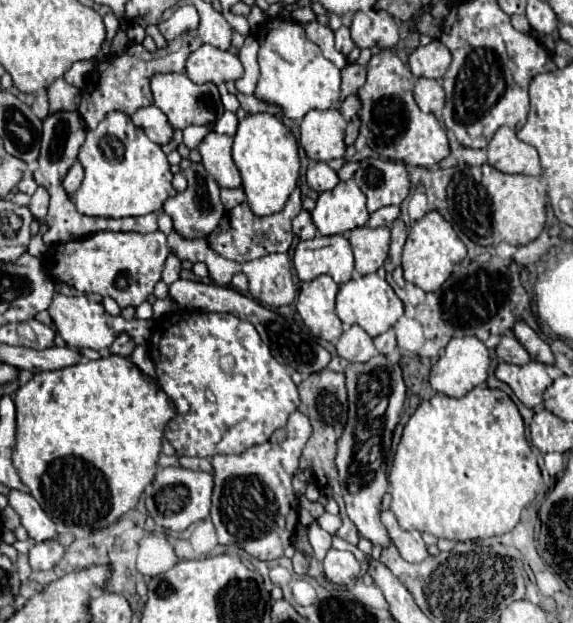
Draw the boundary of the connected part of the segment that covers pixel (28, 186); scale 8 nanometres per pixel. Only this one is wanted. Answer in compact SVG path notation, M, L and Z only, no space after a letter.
M26 170L24 172L24 176L22 176L22 180L18 182L18 188L20 188L20 192L26 192L26 194L34 194L34 190L36 190L36 182L34 182L34 178L32 178L32 172L30 170Z

